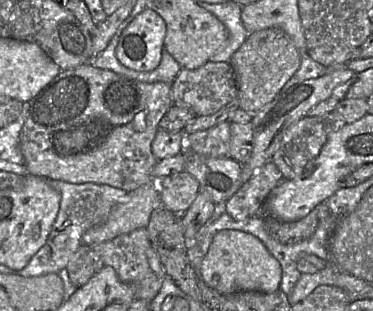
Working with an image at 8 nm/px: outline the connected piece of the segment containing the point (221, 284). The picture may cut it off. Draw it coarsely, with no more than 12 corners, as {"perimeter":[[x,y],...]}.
{"perimeter":[[223,230],[198,274],[222,295],[273,293],[282,268],[257,237]]}

